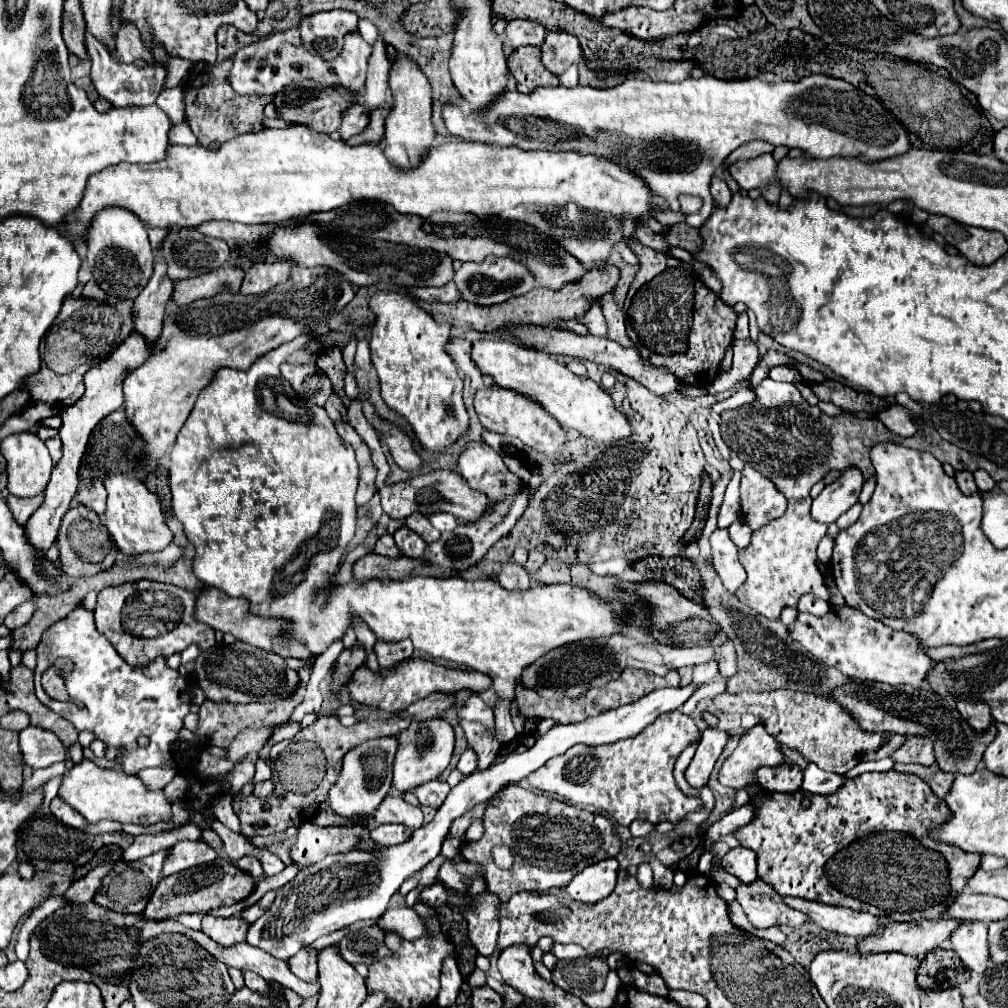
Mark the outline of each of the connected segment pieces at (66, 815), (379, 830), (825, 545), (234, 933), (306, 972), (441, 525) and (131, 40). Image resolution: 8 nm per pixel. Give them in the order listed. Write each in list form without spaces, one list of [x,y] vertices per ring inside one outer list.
[[[58,796],[50,802],[50,812],[52,812],[58,820],[62,820],[64,824],[74,826],[74,828],[80,828],[80,830],[84,830],[84,832],[90,832],[90,822],[88,822],[80,812],[76,812],[72,806],[68,806],[64,800],[60,800]]]
[[[382,824],[370,830],[370,840],[376,842],[378,846],[394,846],[408,840],[410,834],[412,832],[400,824]]]
[[[824,538],[822,542],[820,542],[820,546],[818,546],[818,560],[822,562],[822,564],[828,564],[830,562],[830,556],[832,556],[832,538]]]
[[[204,916],[202,920],[202,930],[216,940],[222,946],[232,946],[236,942],[246,940],[248,932],[248,922],[244,922],[242,916],[230,916],[230,918],[216,918],[216,916]]]
[[[300,950],[296,956],[292,956],[288,960],[290,968],[292,968],[292,974],[294,976],[300,976],[300,980],[304,982],[316,982],[318,978],[318,968],[316,968],[316,952],[306,952],[306,950]]]
[[[432,514],[432,516],[430,516],[430,522],[432,522],[432,526],[434,526],[436,530],[440,530],[440,532],[452,530],[452,528],[456,528],[456,524],[458,524],[458,520],[456,520],[452,514]]]
[[[124,24],[118,34],[116,34],[116,46],[110,54],[116,62],[124,62],[124,64],[132,64],[136,60],[144,60],[150,62],[154,56],[150,50],[146,50],[140,42],[140,34],[138,28],[132,24]]]

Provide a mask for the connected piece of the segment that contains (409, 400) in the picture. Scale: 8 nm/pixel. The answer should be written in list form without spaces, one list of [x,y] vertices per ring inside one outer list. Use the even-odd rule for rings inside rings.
[[[376,290],[370,296],[368,308],[374,314],[374,324],[370,334],[372,366],[376,368],[380,378],[384,402],[412,424],[416,438],[424,448],[434,452],[448,450],[450,444],[468,428],[468,414],[462,402],[462,380],[458,376],[456,364],[452,362],[448,352],[444,352],[444,344],[448,344],[448,340],[452,338],[450,334],[452,326],[432,320],[432,314],[420,308],[414,296],[392,292],[392,290]]]

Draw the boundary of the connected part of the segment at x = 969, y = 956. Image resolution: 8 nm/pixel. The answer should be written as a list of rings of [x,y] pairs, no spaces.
[[[964,922],[950,936],[952,950],[960,956],[962,964],[976,974],[984,974],[988,960],[988,940],[986,940],[986,924],[980,922]]]

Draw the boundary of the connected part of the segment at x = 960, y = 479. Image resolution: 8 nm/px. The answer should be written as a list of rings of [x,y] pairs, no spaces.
[[[956,472],[956,484],[958,484],[958,488],[960,488],[960,492],[964,492],[966,496],[968,494],[974,494],[978,488],[976,488],[976,484],[974,484],[974,478],[972,478],[972,474],[970,472]]]

